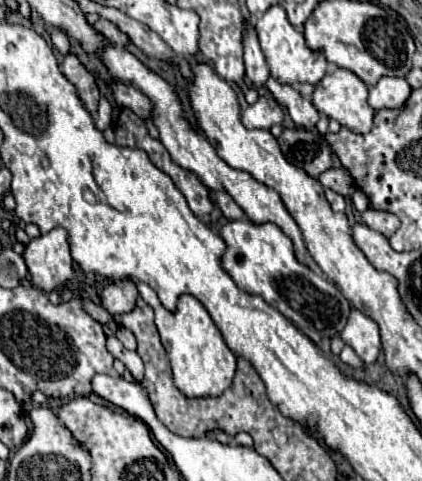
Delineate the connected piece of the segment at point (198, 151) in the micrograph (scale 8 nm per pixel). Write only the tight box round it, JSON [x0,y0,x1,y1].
[102,48,312,266]

